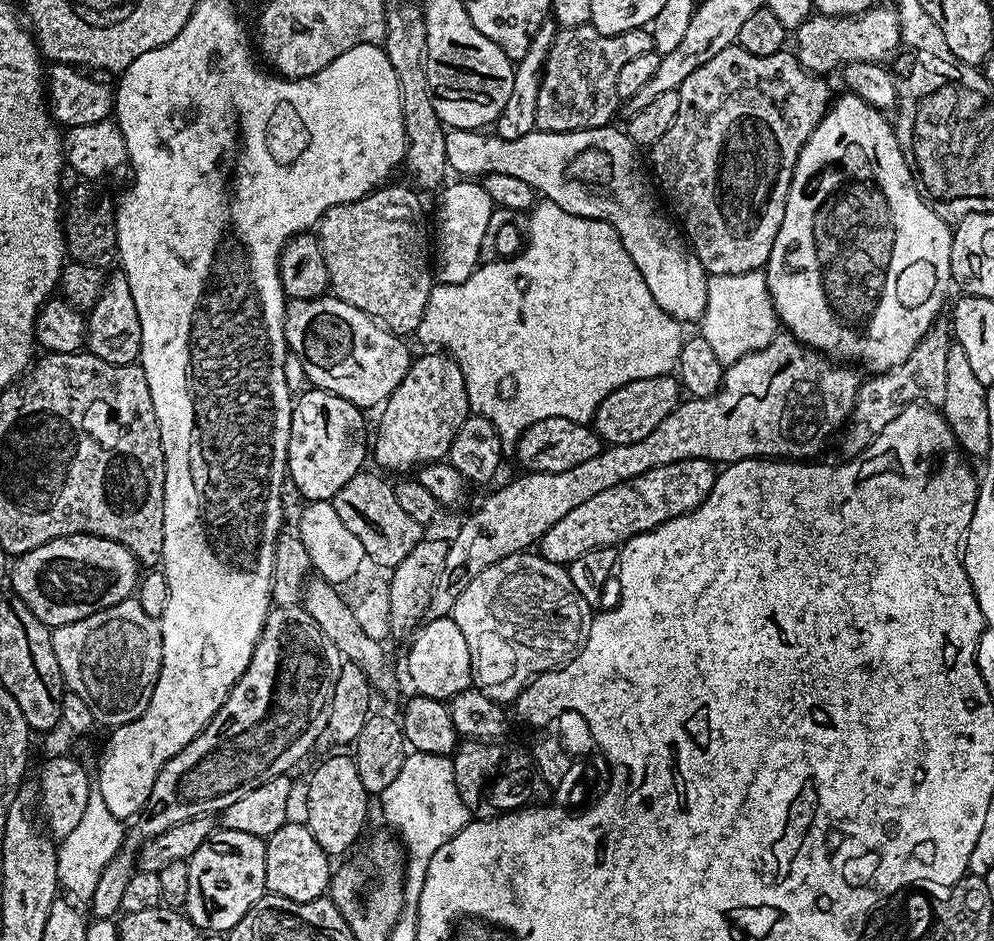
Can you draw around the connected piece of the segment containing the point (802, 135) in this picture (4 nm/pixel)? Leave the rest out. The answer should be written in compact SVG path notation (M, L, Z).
M731 46L731 47L728 47L728 48L726 48L726 49L724 49L724 50L722 50L722 52L721 52L721 53L718 53L718 54L716 54L716 55L715 55L715 56L714 56L714 58L711 58L711 59L710 59L710 60L709 60L709 61L708 61L708 62L706 62L706 64L705 64L705 65L704 65L704 66L700 66L700 67L698 67L698 70L694 70L694 72L693 72L693 73L692 73L692 74L690 74L690 76L689 76L689 77L688 77L688 78L686 78L686 80L685 80L685 81L684 81L684 82L682 82L682 84L681 84L681 86L680 86L680 89L679 89L679 91L678 91L678 118L674 118L674 126L670 126L670 130L666 130L666 134L662 134L662 138L658 138L658 142L654 142L654 143L653 143L653 144L651 144L651 146L650 146L650 152L652 152L652 172L653 172L653 173L652 173L652 172L651 172L651 175L652 175L652 176L653 176L653 177L654 177L654 180L655 180L655 176L654 176L654 175L656 175L656 180L657 180L657 181L656 181L656 180L655 180L655 183L656 183L656 184L657 184L657 185L658 185L658 188L659 188L659 184L658 184L658 183L660 183L660 188L661 188L661 190L662 190L662 191L664 191L664 196L665 196L665 198L666 198L666 199L668 199L668 200L669 200L669 202L670 202L670 203L672 203L672 208L673 208L673 210L674 210L674 211L676 211L676 212L680 212L680 211L684 211L684 228L683 228L683 227L682 227L682 232L683 232L683 235L684 235L684 236L685 236L685 237L686 237L686 240L687 240L687 243L688 243L688 244L689 244L689 245L690 245L690 251L691 251L691 253L692 253L692 255L693 255L693 256L697 256L697 258L699 258L699 260L700 260L700 261L701 261L701 262L702 262L702 266L703 266L703 267L704 267L704 270L705 270L705 272L707 272L707 273L708 273L708 275L709 275L709 277L714 277L714 276L725 276L725 275L726 275L726 274L746 274L746 273L747 273L747 272L758 272L758 271L761 271L761 269L763 269L763 268L764 268L764 267L765 267L765 265L767 265L767 263L768 263L768 259L769 259L769 258L770 258L770 250L771 250L771 249L772 249L772 247L773 247L773 246L774 246L774 238L775 238L775 237L776 237L776 235L777 235L777 234L778 234L778 230L779 230L779 229L780 229L780 227L781 227L781 226L782 226L782 214L786 214L786 198L787 198L787 197L788 197L788 195L789 195L789 194L790 194L790 182L791 182L791 181L792 181L792 179L793 179L793 178L794 178L794 166L795 166L795 165L796 165L796 163L797 163L797 162L798 162L798 158L799 158L799 157L800 157L800 151L801 151L801 150L802 150L802 146L803 146L803 145L804 145L804 143L806 143L806 142L807 142L807 141L808 141L808 139L809 139L809 138L810 138L810 134L811 134L811 133L812 133L812 132L813 132L813 130L815 130L815 128L816 128L816 127L817 127L817 126L818 126L818 122L819 122L819 121L820 121L820 120L822 120L822 119L823 119L823 118L824 118L824 116L825 116L825 114L826 114L826 113L827 113L827 112L828 112L828 110L829 110L829 107L830 107L830 99L829 99L829 100L828 100L828 84L827 84L827 82L826 82L826 81L824 81L824 80L827 80L827 79L824 79L824 78L821 78L821 77L820 77L820 76L819 76L819 75L816 75L816 74L813 74L813 73L810 73L810 72L808 72L808 71L807 71L807 70L806 70L806 69L805 69L805 68L803 68L803 66L802 66L802 65L801 65L801 64L800 64L800 62L799 62L799 60L797 60L797 59L796 59L796 57L795 57L795 55L793 55L793 53L792 53L792 52L791 52L791 51L788 51L788 50L785 50L785 51L782 51L782 52L775 52L775 53L774 53L774 54L770 54L770 55L769 55L769 56L759 56L759 55L758 55L758 54L750 54L750 53L749 53L749 52L747 52L747 51L746 51L746 50L742 50L742 49L741 49L741 48L740 48L740 47L739 47L739 46Z

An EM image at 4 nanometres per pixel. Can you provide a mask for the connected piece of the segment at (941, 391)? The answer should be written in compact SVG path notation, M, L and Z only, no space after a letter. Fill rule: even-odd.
M934 326L926 333L924 340L918 342L906 362L894 366L888 372L873 375L868 378L872 380L865 379L861 383L850 423L843 433L844 441L840 444L845 457L860 455L884 427L894 422L894 418L898 418L898 414L907 404L923 402L933 406L943 405L946 398L946 354L950 352L954 340L947 327L940 327Z

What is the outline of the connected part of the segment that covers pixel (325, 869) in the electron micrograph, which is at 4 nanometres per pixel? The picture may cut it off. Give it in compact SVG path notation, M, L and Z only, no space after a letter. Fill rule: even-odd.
M289 822L283 824L274 835L267 837L264 845L266 850L266 882L265 889L271 895L290 898L294 902L310 902L319 900L328 891L328 881L334 871L330 858L318 846L307 823Z

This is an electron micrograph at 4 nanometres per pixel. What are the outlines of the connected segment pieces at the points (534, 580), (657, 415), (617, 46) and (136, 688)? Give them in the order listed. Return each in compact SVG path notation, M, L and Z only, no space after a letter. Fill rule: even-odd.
M525 550L494 562L494 566L486 566L486 570L482 570L482 574L478 574L478 578L474 578L474 582L470 582L470 586L466 586L466 590L462 590L462 594L458 594L458 602L454 602L450 613L453 622L458 626L458 630L462 630L462 635L466 638L466 646L470 646L472 683L474 687L482 694L486 694L486 698L496 700L505 706L511 705L518 699L521 690L535 676L540 676L544 672L554 672L556 669L564 667L568 661L574 659L580 653L580 649L583 648L586 638L590 634L590 626L594 615L593 605L588 604L586 598L582 598L582 594L578 594L578 590L574 590L574 582L570 582L570 574L565 565L550 562L539 554L531 556L532 554L531 551Z
M675 375L642 378L638 382L626 382L626 386L618 386L614 394L606 394L590 424L605 445L642 442L642 438L658 427L658 422L662 422L662 418L666 418L666 414L673 412L681 402L682 389Z
M591 26L566 28L556 33L556 41L550 46L541 74L541 86L538 90L536 127L541 132L573 132L602 128L613 123L612 115L618 112L616 83L622 66L638 54L653 51L652 33L647 27L631 29L628 32L607 36Z
M135 598L98 610L78 622L53 628L52 645L67 691L78 694L78 698L82 698L82 702L90 706L101 725L129 724L150 706L150 698L154 694L154 686L158 682L162 666L162 634L159 619L146 614L146 610L142 610Z

